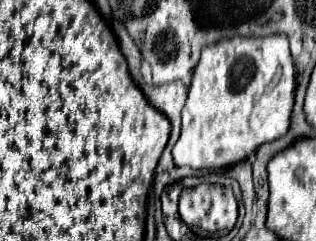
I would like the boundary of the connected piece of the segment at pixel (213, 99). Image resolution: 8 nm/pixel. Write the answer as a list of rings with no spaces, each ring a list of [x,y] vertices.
[[[270,34],[264,38],[232,36],[208,44],[202,50],[200,62],[194,68],[190,96],[182,110],[182,134],[172,150],[176,166],[190,166],[194,170],[214,170],[246,160],[264,142],[272,142],[288,132],[296,88],[296,70],[290,56],[288,38],[284,34]]]

